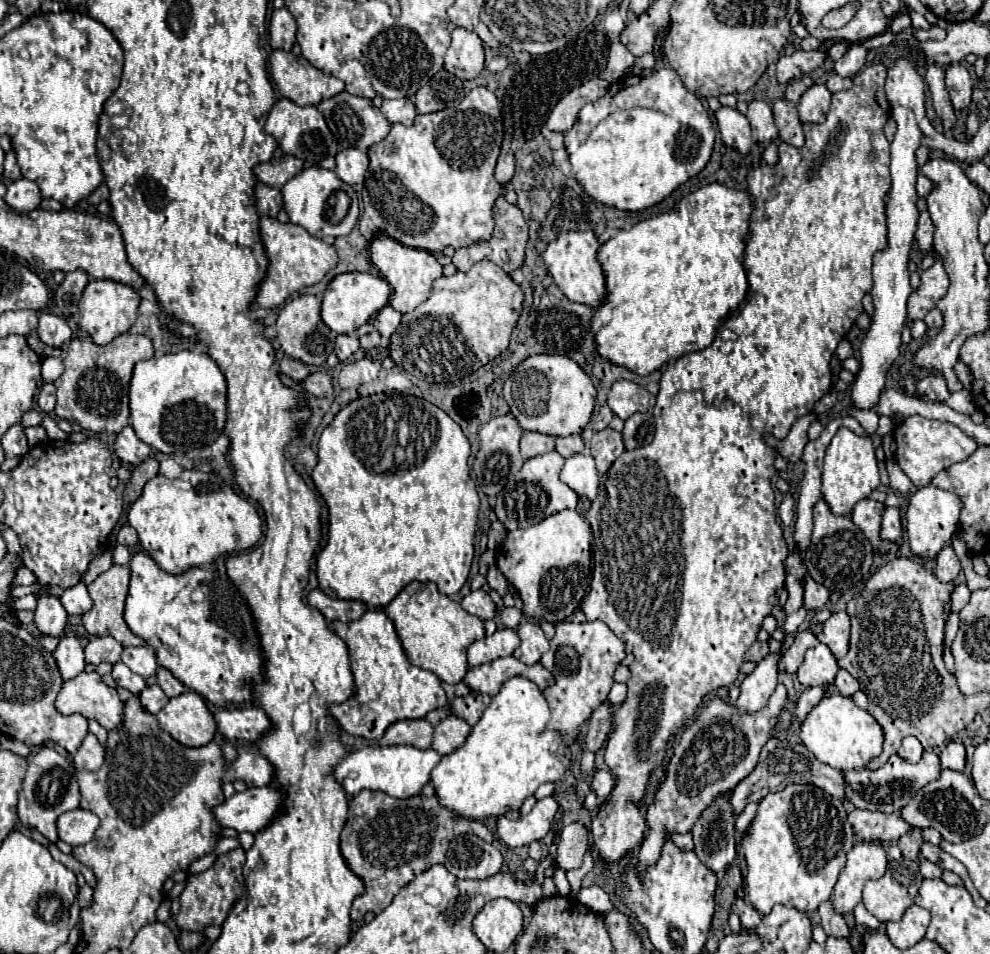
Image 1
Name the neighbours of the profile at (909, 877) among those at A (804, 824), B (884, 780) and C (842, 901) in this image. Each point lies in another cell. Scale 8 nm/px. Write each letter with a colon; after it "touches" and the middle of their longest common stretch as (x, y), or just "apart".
A: apart
B: apart
C: touches (874, 879)

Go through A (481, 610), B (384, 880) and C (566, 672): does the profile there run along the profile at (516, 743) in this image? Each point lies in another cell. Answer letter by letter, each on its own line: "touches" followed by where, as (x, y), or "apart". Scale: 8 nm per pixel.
A: apart
B: touches (455, 812)
C: touches (549, 719)

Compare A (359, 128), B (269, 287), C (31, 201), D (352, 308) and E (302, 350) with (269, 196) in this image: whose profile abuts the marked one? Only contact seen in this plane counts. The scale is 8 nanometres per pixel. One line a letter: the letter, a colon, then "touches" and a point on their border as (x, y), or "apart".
A: apart
B: touches (268, 215)
C: apart
D: apart
E: apart

